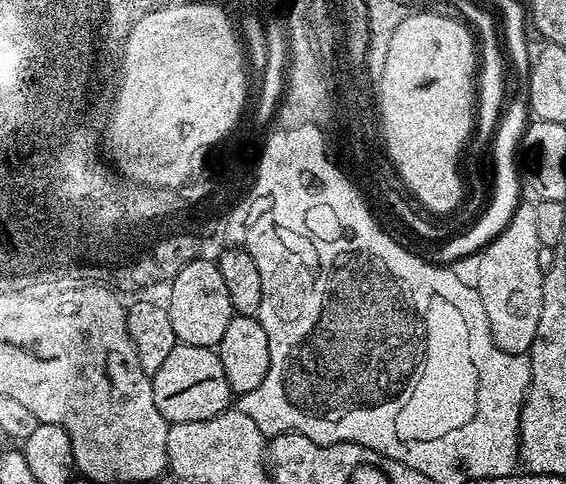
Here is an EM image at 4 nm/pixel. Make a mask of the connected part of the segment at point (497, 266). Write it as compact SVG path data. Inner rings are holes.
M518 204L504 231L485 246L488 253L482 261L481 285L476 291L481 296L493 342L508 353L528 354L535 339L535 331L539 327L539 311L543 311L543 271L539 267L539 251L543 246L539 243L539 235L535 228L536 221L535 204Z

